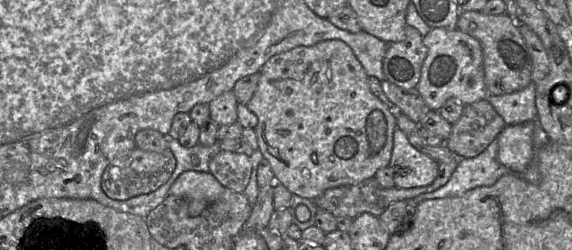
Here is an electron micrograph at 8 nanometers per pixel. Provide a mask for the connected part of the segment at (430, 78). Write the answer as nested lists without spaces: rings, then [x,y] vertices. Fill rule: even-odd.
[[[431,28],[423,37],[427,56],[421,67],[420,80],[416,90],[431,111],[439,111],[449,99],[455,99],[464,106],[487,99],[483,52],[480,42],[459,29]]]

